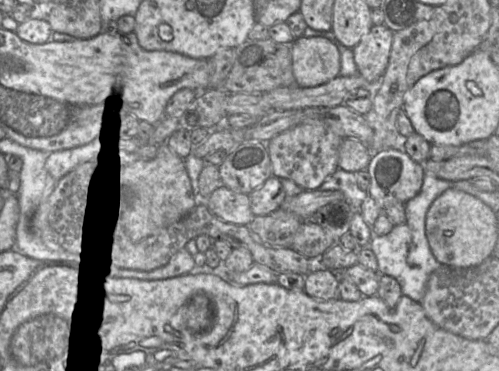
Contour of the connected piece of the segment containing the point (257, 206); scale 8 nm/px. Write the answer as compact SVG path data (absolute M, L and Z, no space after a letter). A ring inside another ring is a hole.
M271 176L264 184L249 194L251 211L255 216L272 213L286 200L286 192L279 178Z

